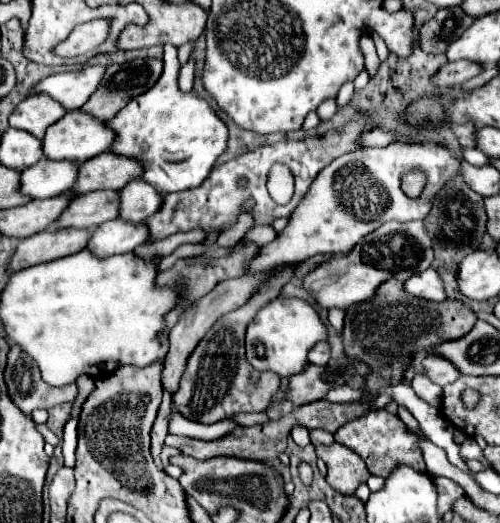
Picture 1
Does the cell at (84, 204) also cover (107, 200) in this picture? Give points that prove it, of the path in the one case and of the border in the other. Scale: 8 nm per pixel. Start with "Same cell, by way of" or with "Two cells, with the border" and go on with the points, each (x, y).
Same cell, by way of (95, 200)

